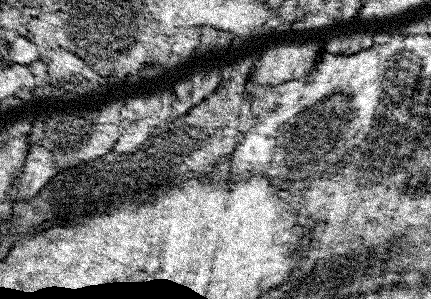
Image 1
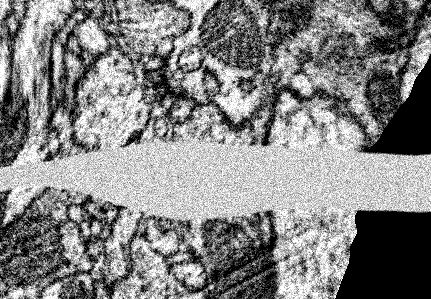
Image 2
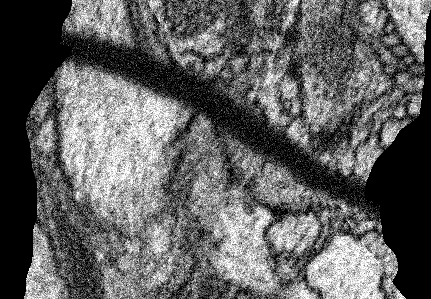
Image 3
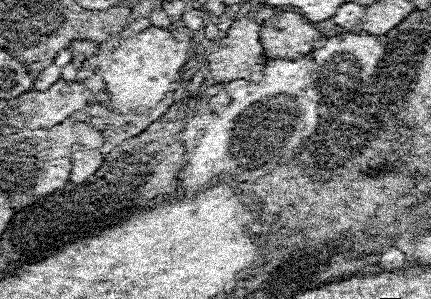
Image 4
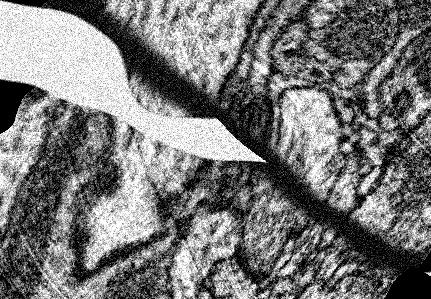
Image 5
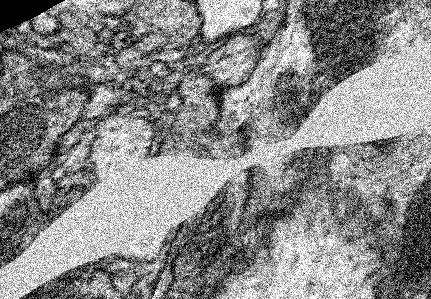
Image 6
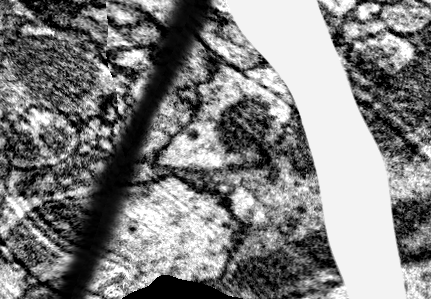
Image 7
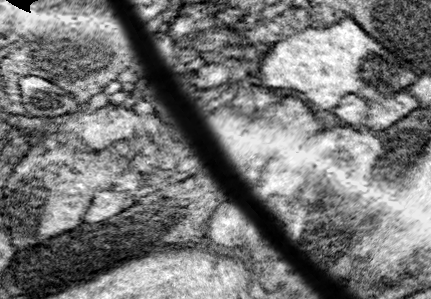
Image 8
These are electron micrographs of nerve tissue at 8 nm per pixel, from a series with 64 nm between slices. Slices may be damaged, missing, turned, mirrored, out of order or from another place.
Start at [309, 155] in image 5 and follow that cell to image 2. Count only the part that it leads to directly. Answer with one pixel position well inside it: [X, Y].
[110, 110]

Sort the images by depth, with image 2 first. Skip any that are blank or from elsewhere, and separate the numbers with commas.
2, 8, 4, 1, 7, 6, 3, 5

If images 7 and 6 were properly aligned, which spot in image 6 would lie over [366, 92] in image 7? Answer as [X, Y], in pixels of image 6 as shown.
[323, 42]

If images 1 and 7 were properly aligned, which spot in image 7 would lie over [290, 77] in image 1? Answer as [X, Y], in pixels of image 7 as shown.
[199, 80]

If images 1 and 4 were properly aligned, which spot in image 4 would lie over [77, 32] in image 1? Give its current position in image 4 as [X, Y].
[5, 26]

